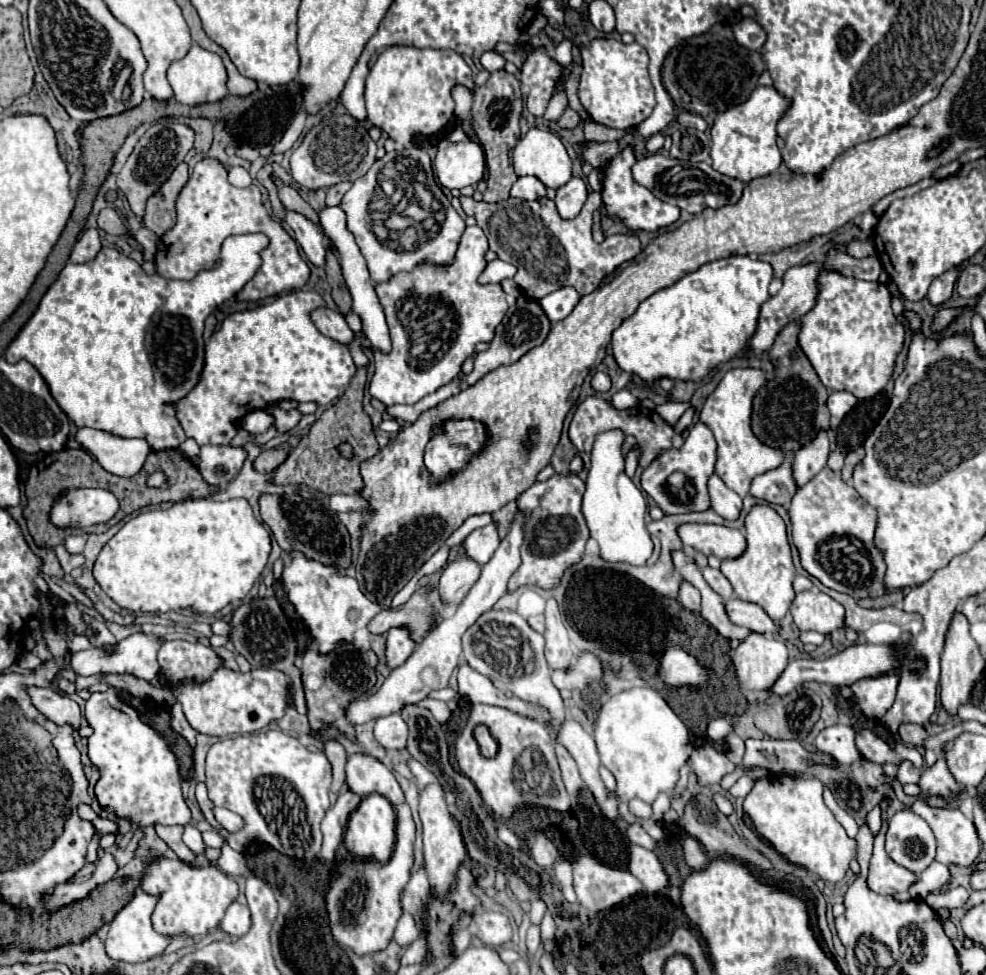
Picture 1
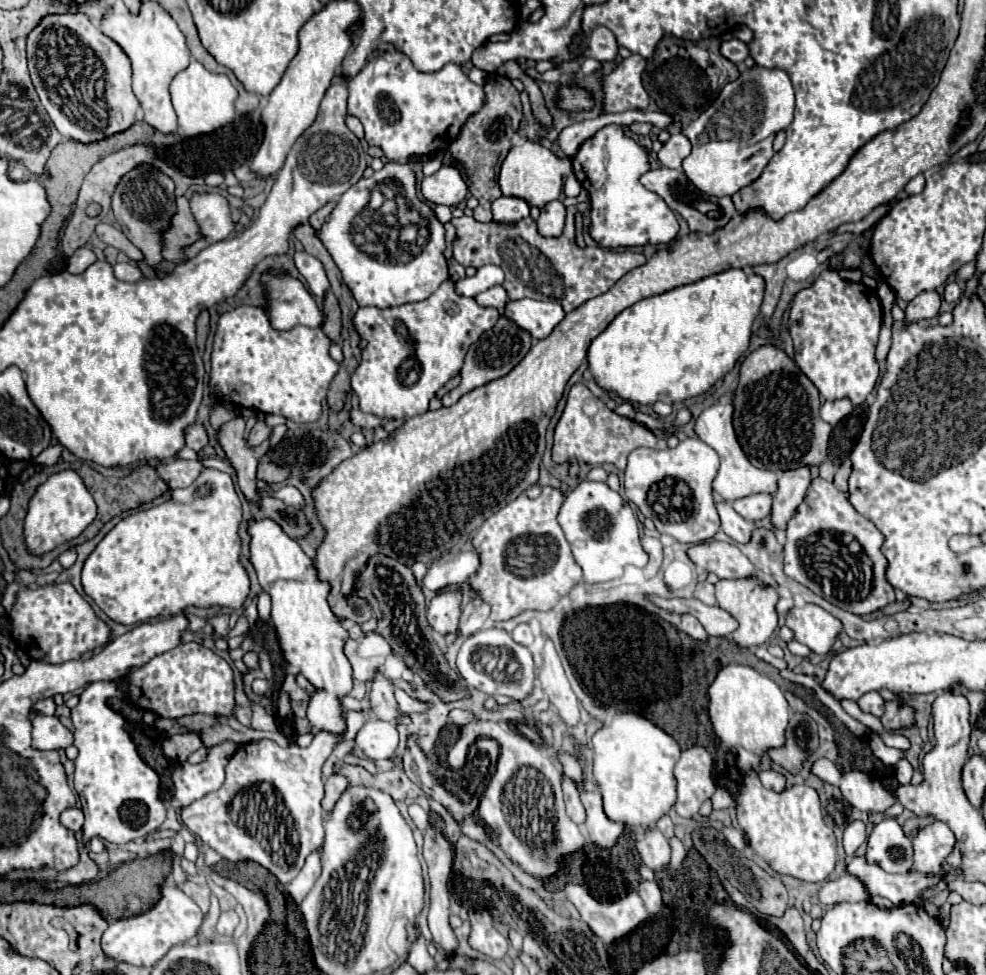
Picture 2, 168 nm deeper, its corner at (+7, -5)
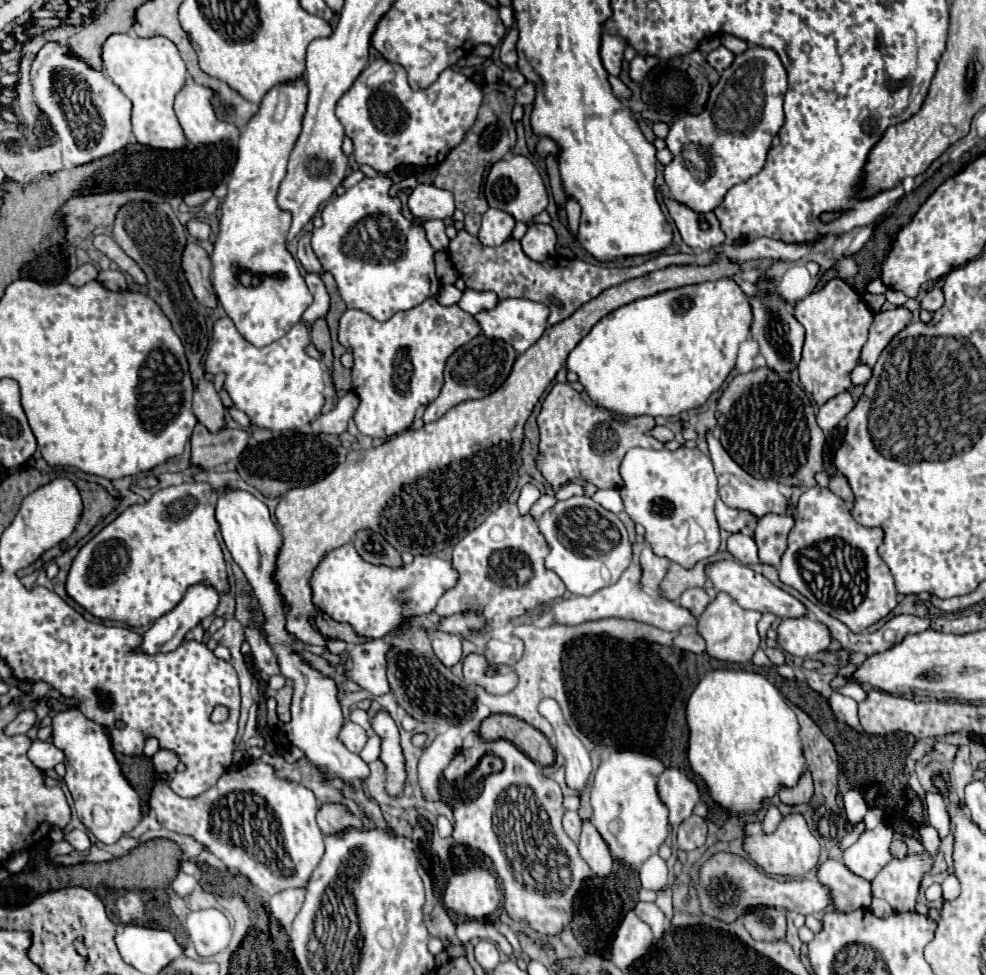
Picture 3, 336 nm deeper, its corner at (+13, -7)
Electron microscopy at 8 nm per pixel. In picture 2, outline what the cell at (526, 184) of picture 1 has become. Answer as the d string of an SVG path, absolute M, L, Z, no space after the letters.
M498 197L492 203L492 213L494 213L494 221L498 223L516 223L522 217L530 215L530 205L526 205L526 201L522 201L520 197Z

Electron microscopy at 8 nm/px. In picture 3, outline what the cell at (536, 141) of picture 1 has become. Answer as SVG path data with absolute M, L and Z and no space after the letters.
M516 155L510 159L502 159L490 167L490 173L484 183L484 197L490 207L510 213L516 221L528 223L534 215L542 213L548 205L548 195L542 183L542 177L534 163L528 157Z

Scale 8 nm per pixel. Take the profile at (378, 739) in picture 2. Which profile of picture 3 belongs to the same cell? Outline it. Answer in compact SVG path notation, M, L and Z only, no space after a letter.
M346 721L346 723L344 723L344 727L340 729L338 739L340 739L340 741L346 745L346 749L350 749L352 753L360 753L362 747L366 745L366 741L368 741L366 731L364 731L360 725L352 723L352 721Z

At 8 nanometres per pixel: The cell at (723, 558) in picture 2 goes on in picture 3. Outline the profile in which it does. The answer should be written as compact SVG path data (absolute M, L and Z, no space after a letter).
M720 561L720 563L708 565L706 573L708 573L708 579L714 583L714 587L718 591L724 591L730 597L734 597L738 601L738 605L744 607L744 609L754 609L754 611L760 611L760 613L772 613L772 615L782 617L782 619L808 615L808 609L796 597L792 597L784 589L772 585L764 575L752 571L750 567L746 567L738 561Z

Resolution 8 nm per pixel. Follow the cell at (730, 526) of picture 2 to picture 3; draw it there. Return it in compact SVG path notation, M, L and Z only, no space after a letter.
M734 533L728 539L728 551L732 557L736 557L742 565L754 565L758 563L758 549L752 537L746 537L742 533Z

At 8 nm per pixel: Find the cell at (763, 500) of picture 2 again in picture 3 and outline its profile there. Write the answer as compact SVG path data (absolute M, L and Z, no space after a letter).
M720 499L716 501L716 521L720 525L720 529L728 531L728 533L736 533L740 531L744 525L748 525L754 519L754 515L746 513L746 511L738 511L738 509L730 509L726 507Z

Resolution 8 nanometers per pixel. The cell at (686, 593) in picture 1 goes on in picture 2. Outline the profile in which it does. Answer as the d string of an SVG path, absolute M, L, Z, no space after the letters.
M684 613L684 615L682 615L680 631L688 633L692 639L698 639L698 641L704 641L704 639L708 637L706 631L704 631L704 627L700 625L700 621L698 621L694 615L690 615L690 613Z

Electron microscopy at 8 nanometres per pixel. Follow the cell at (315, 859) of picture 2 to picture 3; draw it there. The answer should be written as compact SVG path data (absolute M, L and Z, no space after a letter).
M288 889L268 899L270 917L274 917L284 929L288 929L292 925L292 919L298 915L304 903L304 891L306 889Z

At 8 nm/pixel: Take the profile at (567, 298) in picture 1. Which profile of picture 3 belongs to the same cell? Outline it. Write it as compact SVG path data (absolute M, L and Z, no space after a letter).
M504 299L494 309L476 313L474 319L476 319L482 335L488 339L510 341L514 335L520 335L520 341L512 341L512 347L518 353L524 353L530 345L534 345L542 337L546 323L548 323L548 315L550 315L550 309L544 303L536 303L530 299Z

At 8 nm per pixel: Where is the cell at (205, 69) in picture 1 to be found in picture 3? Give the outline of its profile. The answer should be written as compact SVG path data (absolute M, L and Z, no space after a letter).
M190 77L184 89L176 95L176 117L188 141L194 145L210 145L238 137L238 129L234 125L216 119L210 99L212 91L202 85L196 85Z

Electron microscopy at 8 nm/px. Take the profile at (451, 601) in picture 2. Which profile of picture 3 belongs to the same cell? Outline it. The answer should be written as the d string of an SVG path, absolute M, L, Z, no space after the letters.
M434 631L432 637L432 649L434 655L446 665L452 667L462 659L462 643L458 635L450 635L450 633L442 633L442 631Z

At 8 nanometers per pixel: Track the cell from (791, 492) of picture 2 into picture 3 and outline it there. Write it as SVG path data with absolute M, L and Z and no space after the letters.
M788 507L786 515L766 515L756 521L754 539L760 553L760 563L764 565L780 565L784 551L788 549L788 533L794 527L792 507Z

